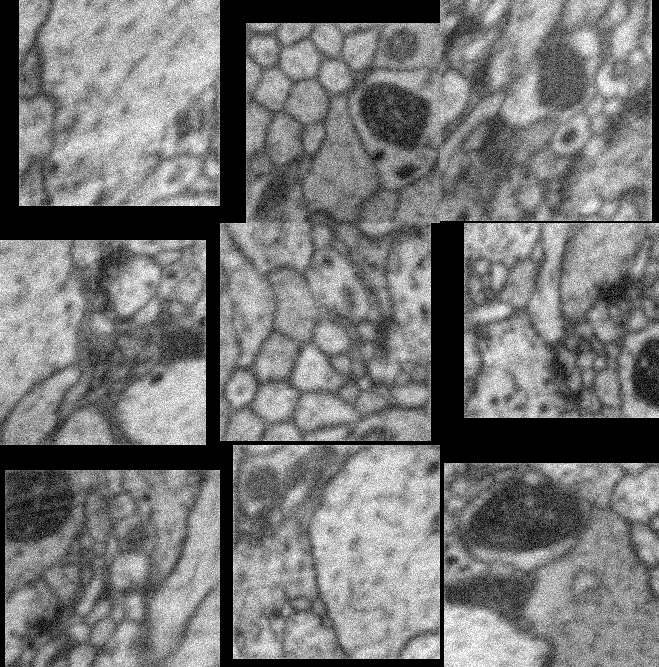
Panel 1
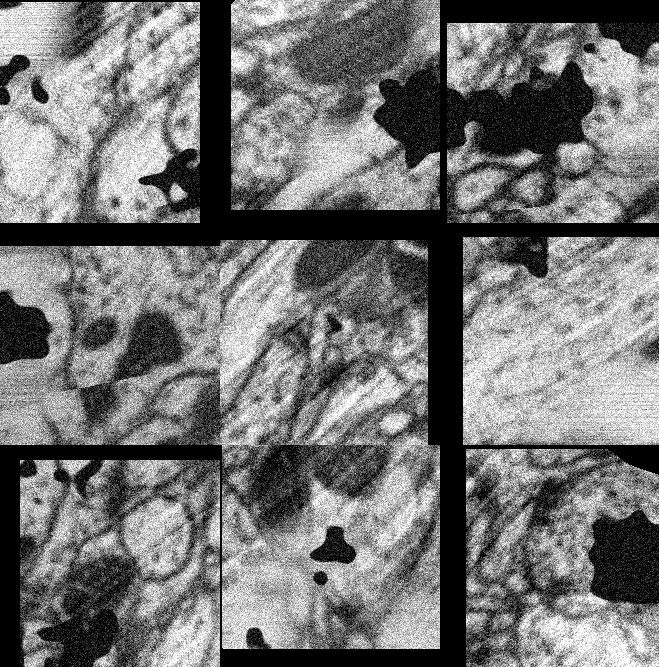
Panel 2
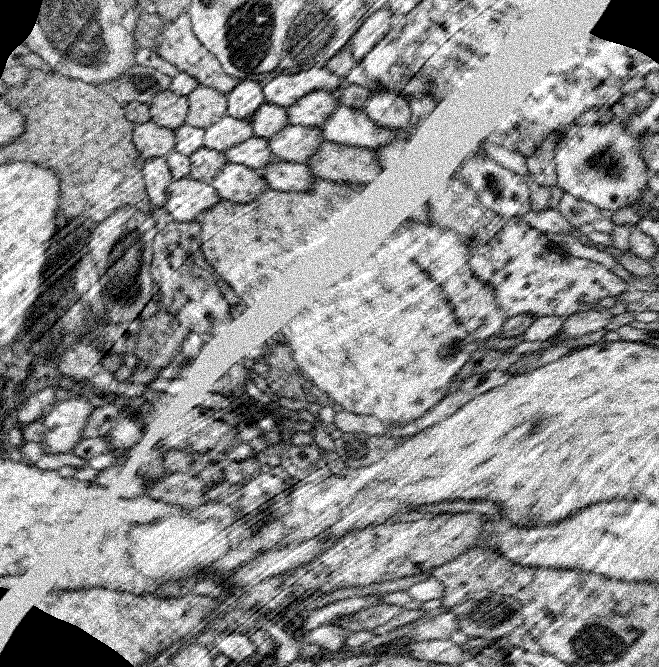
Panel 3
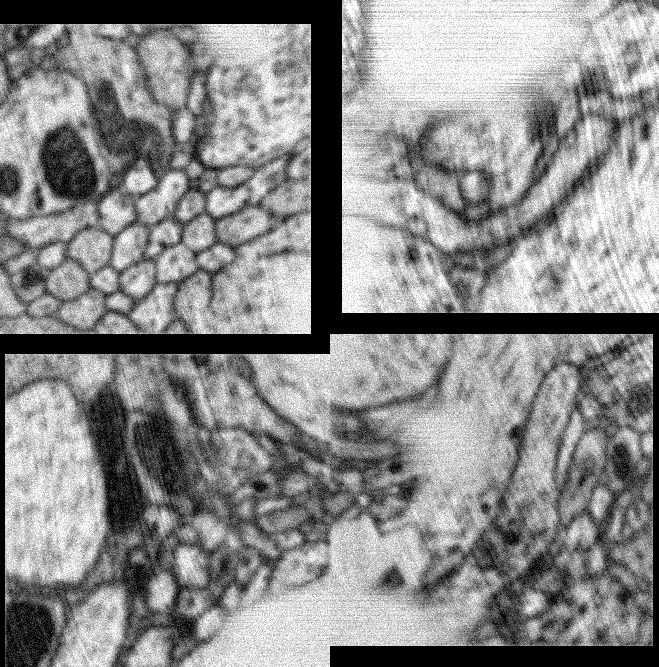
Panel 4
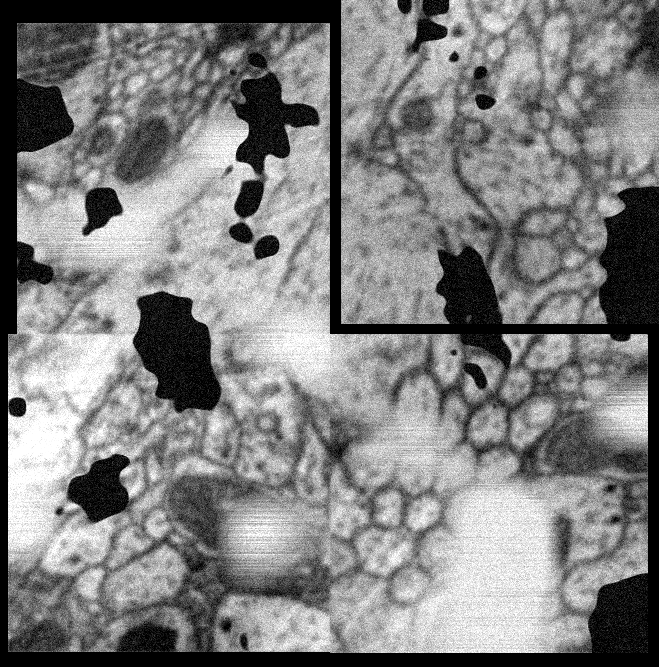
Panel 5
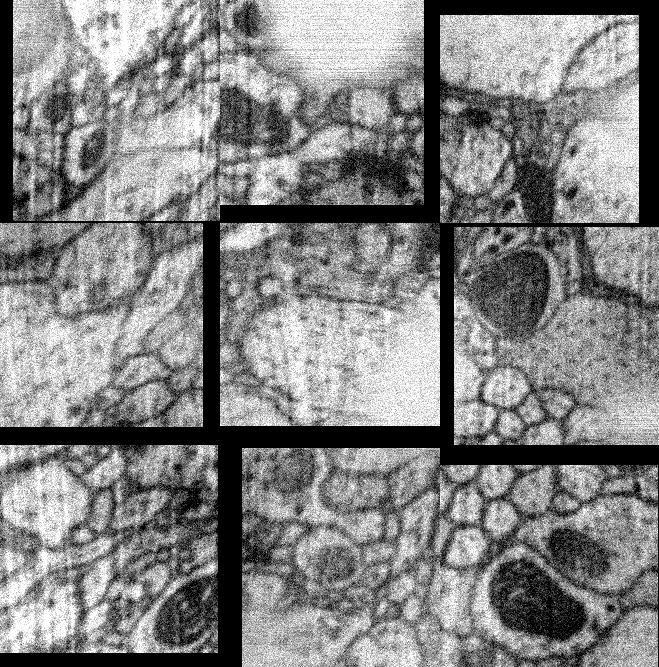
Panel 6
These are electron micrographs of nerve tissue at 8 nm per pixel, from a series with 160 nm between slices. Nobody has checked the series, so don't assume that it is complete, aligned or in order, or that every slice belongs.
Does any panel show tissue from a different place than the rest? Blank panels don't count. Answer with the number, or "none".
2

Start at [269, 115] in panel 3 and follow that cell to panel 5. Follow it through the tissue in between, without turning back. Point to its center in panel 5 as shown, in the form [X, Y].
[489, 427]

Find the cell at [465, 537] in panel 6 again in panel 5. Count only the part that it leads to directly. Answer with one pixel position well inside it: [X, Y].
[531, 421]

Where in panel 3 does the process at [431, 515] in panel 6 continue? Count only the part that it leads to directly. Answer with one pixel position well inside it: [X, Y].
[350, 125]

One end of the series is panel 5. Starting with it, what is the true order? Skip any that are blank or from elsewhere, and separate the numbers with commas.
5, 4, 3, 1, 6

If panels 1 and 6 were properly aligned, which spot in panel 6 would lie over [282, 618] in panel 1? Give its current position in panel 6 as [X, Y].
[421, 273]

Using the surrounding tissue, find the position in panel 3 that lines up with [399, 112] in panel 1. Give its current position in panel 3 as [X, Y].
[254, 19]

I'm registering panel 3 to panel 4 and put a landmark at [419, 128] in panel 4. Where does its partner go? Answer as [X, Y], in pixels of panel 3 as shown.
[547, 258]

